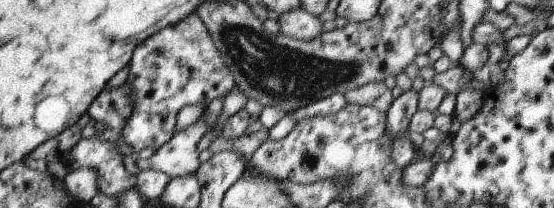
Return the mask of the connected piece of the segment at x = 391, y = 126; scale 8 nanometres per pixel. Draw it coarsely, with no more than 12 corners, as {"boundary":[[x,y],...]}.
{"boundary":[[408,89],[386,108],[390,139],[407,130],[418,93]]}

